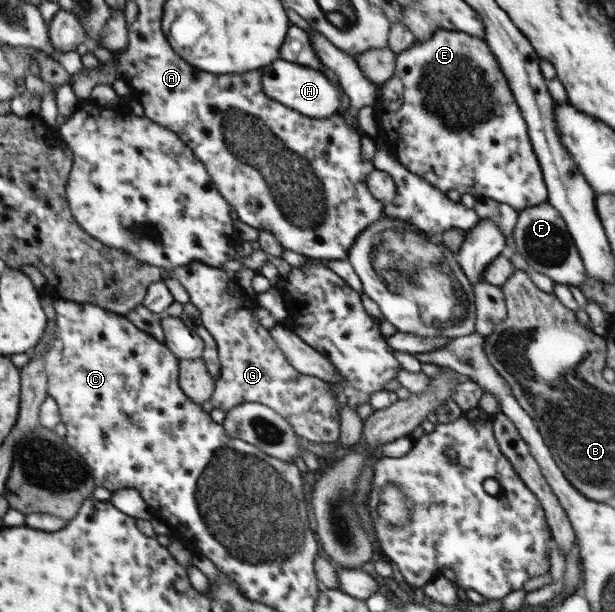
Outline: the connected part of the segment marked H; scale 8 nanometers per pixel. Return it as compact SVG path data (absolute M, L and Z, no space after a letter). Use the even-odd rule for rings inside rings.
M275 60L271 66L263 68L263 92L273 100L283 103L301 114L313 118L325 118L339 113L341 104L341 87L329 81L323 72L311 67L285 60Z

